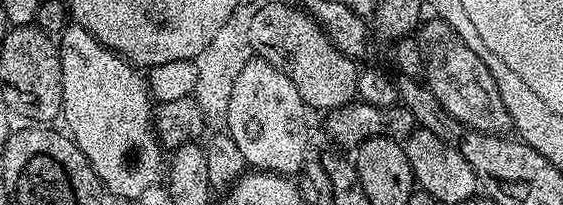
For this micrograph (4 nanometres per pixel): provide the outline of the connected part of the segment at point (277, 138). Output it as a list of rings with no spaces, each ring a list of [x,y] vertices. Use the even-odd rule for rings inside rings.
[[[250,58],[246,60],[246,65],[232,82],[226,102],[224,128],[251,169],[274,172],[277,176],[293,177],[294,172],[300,171],[302,163],[306,160],[306,115],[308,115],[306,103],[300,98],[300,90],[296,90],[292,78],[276,70],[272,62]]]

